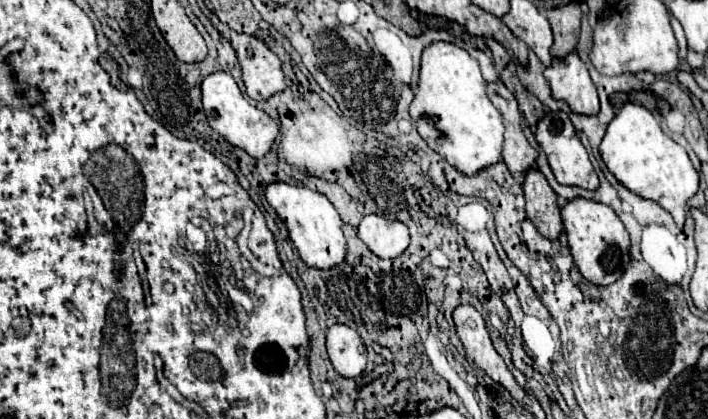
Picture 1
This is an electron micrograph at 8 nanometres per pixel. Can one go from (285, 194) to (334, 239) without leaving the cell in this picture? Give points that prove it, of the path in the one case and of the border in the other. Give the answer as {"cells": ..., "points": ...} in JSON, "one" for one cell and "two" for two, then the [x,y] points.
{"cells":"one","points":[[318,234]]}

